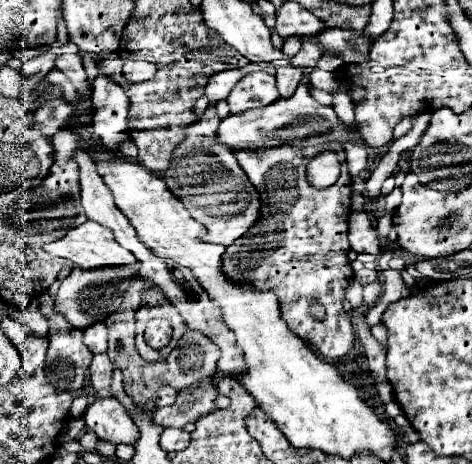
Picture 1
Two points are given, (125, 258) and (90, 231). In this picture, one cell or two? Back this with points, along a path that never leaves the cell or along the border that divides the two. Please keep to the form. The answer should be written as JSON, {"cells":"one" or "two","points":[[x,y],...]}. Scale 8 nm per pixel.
{"cells":"one","points":[[107,246]]}

